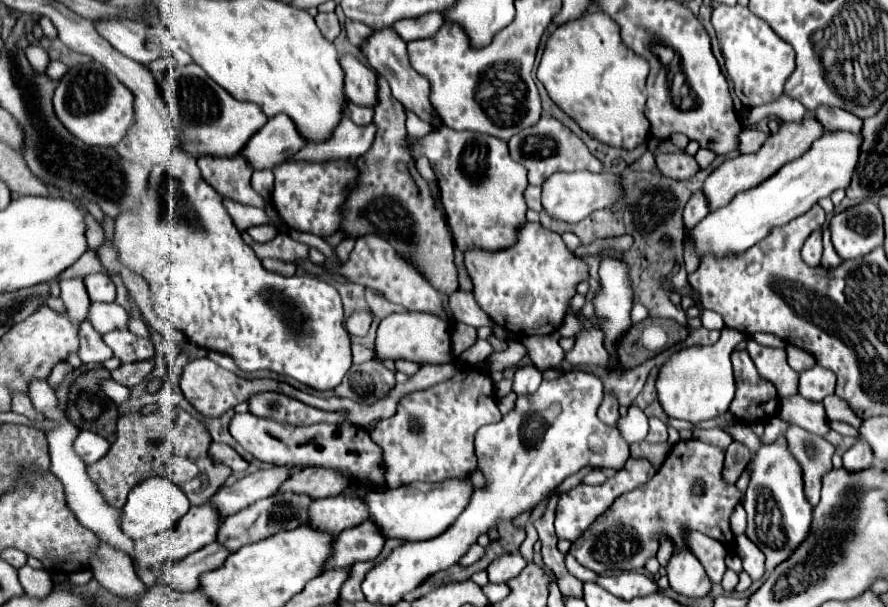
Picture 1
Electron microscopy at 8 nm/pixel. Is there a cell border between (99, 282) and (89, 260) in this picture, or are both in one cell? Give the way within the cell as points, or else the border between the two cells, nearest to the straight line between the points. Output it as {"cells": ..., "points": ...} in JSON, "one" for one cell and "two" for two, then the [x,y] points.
{"cells":"two","points":[[83,280],[88,275],[104,272]]}

